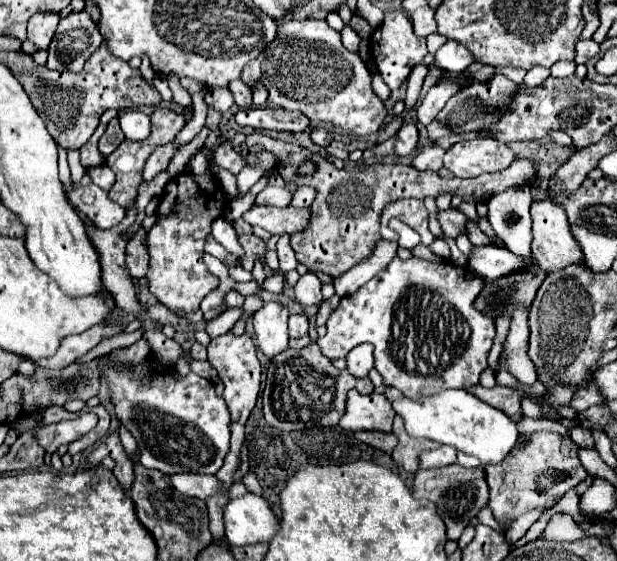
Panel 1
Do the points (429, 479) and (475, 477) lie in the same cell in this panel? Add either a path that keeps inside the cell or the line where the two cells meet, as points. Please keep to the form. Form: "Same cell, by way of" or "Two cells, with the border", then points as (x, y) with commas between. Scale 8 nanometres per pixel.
Same cell, by way of (451, 479)

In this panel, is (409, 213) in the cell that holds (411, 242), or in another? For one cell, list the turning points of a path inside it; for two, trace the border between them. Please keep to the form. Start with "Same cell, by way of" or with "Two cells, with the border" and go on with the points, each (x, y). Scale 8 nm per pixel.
Two cells, with the border (398, 241), (398, 235), (389, 226), (391, 218), (398, 218), (401, 222), (411, 226), (419, 234), (421, 242)

